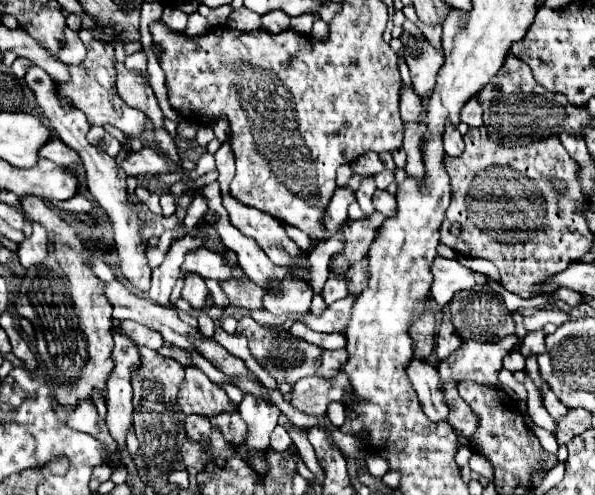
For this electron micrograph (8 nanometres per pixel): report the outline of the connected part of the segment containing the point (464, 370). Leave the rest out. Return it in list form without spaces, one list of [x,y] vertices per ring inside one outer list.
[[[509,334],[495,342],[465,340],[457,352],[441,360],[441,380],[473,380],[477,384],[495,386],[497,374],[503,368],[503,358],[521,344],[517,334]]]

